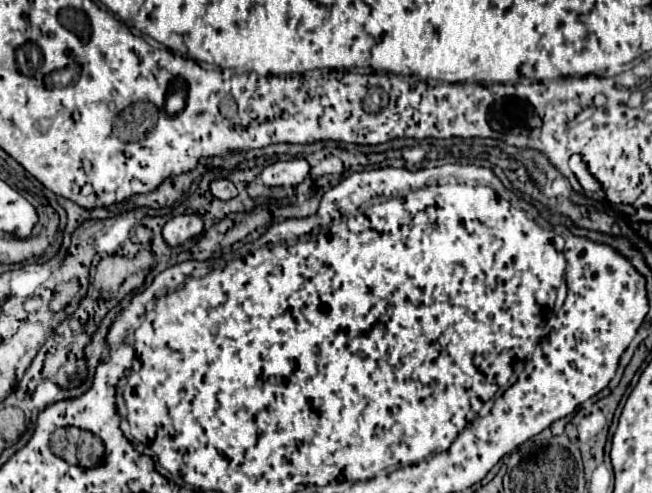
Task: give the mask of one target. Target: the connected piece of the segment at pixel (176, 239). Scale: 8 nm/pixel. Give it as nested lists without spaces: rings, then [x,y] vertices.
[[[176,216],[164,224],[162,236],[168,246],[180,246],[202,232],[204,224],[198,216]]]

